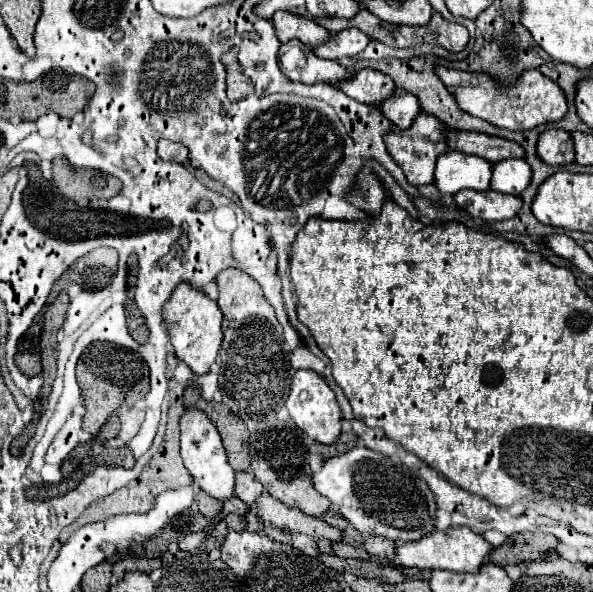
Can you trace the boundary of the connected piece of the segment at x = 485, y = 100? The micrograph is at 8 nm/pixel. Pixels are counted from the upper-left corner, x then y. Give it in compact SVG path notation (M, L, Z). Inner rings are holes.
M436 68L436 74L442 78L448 90L456 96L456 102L464 112L476 118L482 118L504 130L512 130L512 132L532 130L540 124L558 122L568 112L568 102L560 86L556 86L556 82L552 82L538 70L524 72L516 82L516 86L508 90L500 90L486 74L472 74L472 72L446 70L446 68Z

